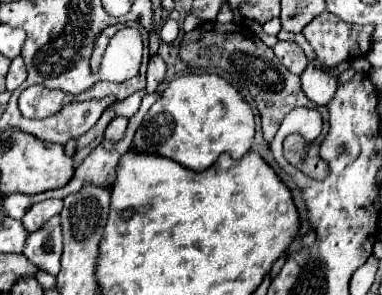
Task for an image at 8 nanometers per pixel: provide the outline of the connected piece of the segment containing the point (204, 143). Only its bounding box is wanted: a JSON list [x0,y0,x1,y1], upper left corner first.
[131,73,255,171]

